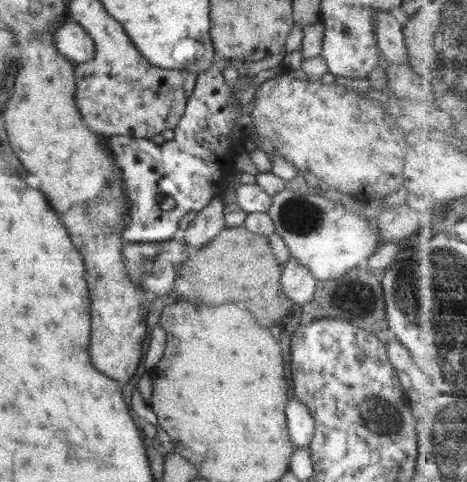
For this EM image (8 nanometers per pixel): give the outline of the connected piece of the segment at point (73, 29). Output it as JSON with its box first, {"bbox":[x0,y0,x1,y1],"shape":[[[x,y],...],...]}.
{"bbox":[53,18,94,65],"shape":[[[71,18],[65,19],[53,31],[53,44],[59,55],[75,65],[93,58],[94,42],[87,31]]]}

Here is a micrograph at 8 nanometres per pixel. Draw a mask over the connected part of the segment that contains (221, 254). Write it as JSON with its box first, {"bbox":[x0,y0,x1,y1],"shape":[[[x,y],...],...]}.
{"bbox":[178,226,294,326],"shape":[[[243,226],[225,227],[201,250],[189,249],[187,259],[179,264],[178,278],[191,285],[191,302],[201,302],[213,308],[221,304],[233,304],[235,308],[243,308],[243,312],[253,312],[253,315],[247,312],[247,316],[251,316],[251,320],[255,320],[259,326],[271,326],[294,306],[281,294],[281,270],[271,251],[268,238],[252,234]]]}

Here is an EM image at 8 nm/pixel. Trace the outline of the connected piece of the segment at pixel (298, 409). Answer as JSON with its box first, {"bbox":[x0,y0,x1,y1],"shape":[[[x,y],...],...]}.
{"bbox":[285,398,314,449],"shape":[[[291,398],[285,406],[285,424],[288,432],[288,441],[295,449],[306,448],[310,443],[314,431],[314,422],[306,406]]]}

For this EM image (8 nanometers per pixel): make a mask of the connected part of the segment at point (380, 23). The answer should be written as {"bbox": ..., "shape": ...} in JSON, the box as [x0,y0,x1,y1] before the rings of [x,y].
{"bbox":[372,11,407,64],"shape":[[[377,11],[372,18],[374,42],[387,64],[407,64],[402,20],[394,12]]]}

